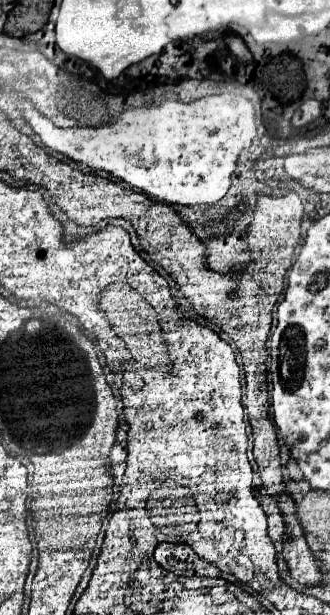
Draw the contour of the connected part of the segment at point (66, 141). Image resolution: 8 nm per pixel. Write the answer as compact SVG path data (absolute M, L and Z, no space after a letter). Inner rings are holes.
M217 94L205 96L195 102L173 102L165 100L155 106L135 106L123 110L111 124L103 124L97 128L57 128L49 118L39 114L31 102L19 100L21 116L27 124L39 134L43 144L49 150L61 152L69 156L79 166L89 166L93 170L105 170L113 174L117 180L127 182L129 186L149 194L151 198L165 204L217 204L231 186L231 174L235 172L241 150L249 148L257 138L255 126L255 108L251 100L237 94Z

